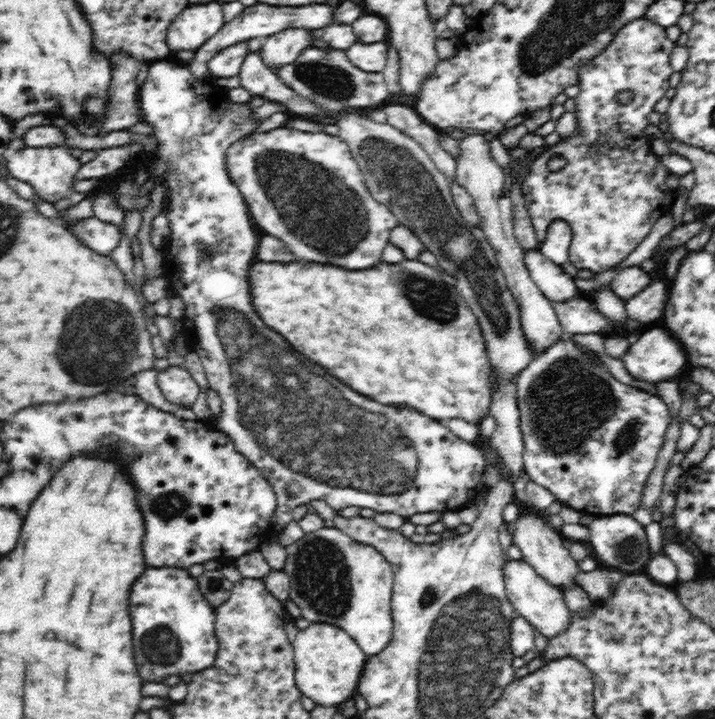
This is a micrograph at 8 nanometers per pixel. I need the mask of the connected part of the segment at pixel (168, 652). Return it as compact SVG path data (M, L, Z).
M166 567L164 568L148 568L132 586L130 590L130 618L132 618L132 630L134 630L134 656L136 656L136 666L139 675L142 676L144 682L162 682L163 678L176 674L194 674L212 666L219 647L219 641L215 635L215 609L210 608L210 604L202 598L200 590L198 590L198 583L194 577L187 571L187 569Z

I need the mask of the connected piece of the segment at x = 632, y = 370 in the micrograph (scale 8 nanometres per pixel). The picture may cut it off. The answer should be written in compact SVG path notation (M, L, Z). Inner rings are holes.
M660 324L648 327L648 332L641 334L639 339L630 347L630 350L627 350L620 359L628 374L633 378L654 384L678 378L684 364L688 362L687 354L682 345Z

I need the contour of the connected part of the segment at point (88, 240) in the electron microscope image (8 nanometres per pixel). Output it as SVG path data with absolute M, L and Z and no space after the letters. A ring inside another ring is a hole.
M95 216L76 221L69 230L81 243L103 256L109 256L121 239L121 230L117 226L102 222Z

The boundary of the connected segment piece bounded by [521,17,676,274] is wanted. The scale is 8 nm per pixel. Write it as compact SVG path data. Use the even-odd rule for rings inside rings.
M645 17L622 26L606 49L578 68L580 92L574 99L577 110L574 114L579 131L571 137L561 138L555 145L547 146L548 150L530 164L528 174L521 182L525 206L531 216L537 240L540 244L544 242L548 226L554 220L566 221L572 229L569 258L578 270L598 274L617 267L638 248L662 214L670 215L676 190L666 186L665 180L670 172L650 148L652 140L646 137L644 129L649 125L648 114L655 111L654 105L664 98L666 90L670 88L668 80L674 71L669 60L675 46L676 42L668 39L662 26ZM622 90L630 90L633 94L633 99L625 105L614 99ZM556 155L562 155L566 165L560 170L550 170L548 162Z

